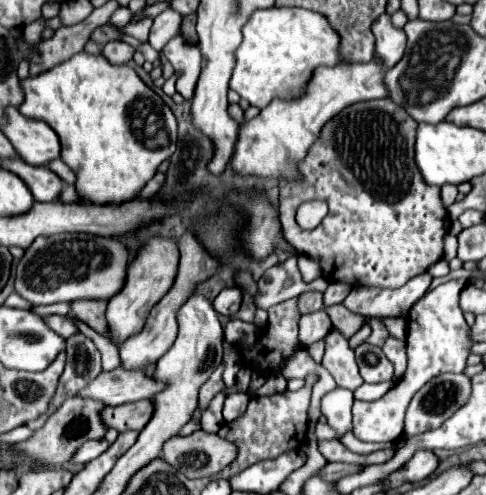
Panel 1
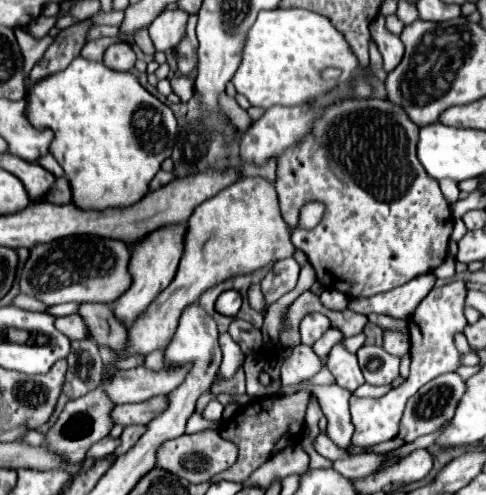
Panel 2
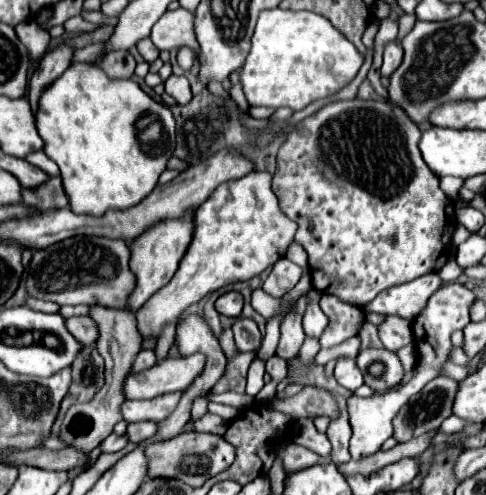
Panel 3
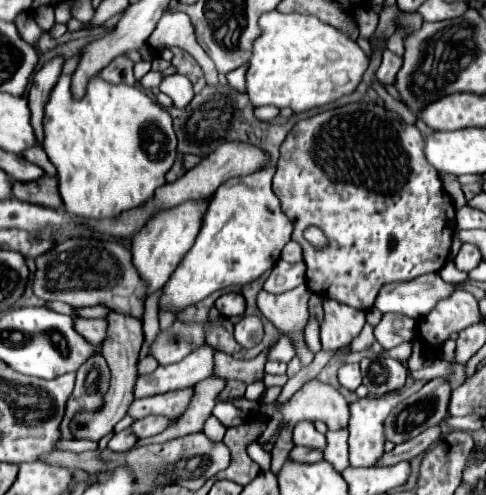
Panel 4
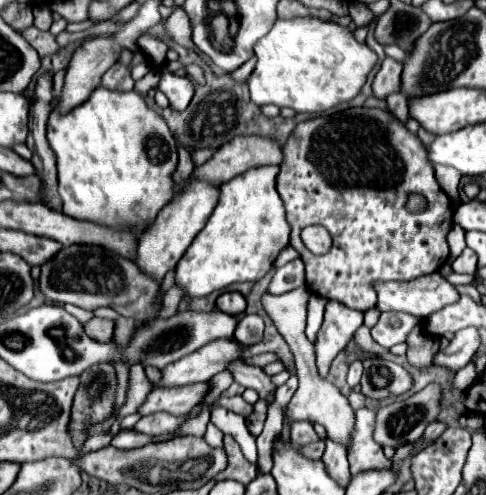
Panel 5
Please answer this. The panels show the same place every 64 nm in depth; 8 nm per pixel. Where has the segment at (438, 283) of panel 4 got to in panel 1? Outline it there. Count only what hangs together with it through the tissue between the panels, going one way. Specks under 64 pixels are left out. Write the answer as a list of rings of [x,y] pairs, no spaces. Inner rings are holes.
[[[424,272],[412,280],[408,280],[402,288],[388,290],[388,288],[378,288],[378,286],[358,286],[352,288],[352,292],[346,296],[342,302],[350,312],[356,312],[364,318],[372,316],[406,316],[408,308],[416,300],[420,300],[432,278]]]

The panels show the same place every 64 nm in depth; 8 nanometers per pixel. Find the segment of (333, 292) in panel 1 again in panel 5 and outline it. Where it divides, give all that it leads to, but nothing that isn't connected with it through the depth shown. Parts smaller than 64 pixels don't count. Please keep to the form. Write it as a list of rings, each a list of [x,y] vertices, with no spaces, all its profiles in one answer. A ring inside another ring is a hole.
[[[328,302],[322,328],[316,336],[316,364],[318,372],[326,376],[334,356],[352,340],[356,330],[364,324],[364,314],[340,302]]]

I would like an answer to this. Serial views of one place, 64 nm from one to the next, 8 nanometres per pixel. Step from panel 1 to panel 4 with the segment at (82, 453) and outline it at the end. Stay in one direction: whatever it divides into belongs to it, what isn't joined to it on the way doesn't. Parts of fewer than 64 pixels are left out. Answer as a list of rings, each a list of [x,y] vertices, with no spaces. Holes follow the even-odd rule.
[[[126,428],[126,430],[122,430],[122,432],[118,432],[118,434],[114,434],[110,438],[108,450],[112,450],[112,452],[126,452],[126,450],[130,450],[134,446],[134,442],[136,442],[136,436],[132,434],[130,428]]]

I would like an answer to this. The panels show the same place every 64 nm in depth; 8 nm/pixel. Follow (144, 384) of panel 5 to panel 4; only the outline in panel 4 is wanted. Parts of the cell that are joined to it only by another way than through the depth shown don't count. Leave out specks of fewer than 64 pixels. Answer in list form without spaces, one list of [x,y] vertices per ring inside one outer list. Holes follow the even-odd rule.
[[[162,289],[150,295],[145,301],[145,311],[142,317],[144,342],[142,344],[138,362],[147,355],[150,345],[157,336],[160,326],[158,318],[158,300],[162,294]]]

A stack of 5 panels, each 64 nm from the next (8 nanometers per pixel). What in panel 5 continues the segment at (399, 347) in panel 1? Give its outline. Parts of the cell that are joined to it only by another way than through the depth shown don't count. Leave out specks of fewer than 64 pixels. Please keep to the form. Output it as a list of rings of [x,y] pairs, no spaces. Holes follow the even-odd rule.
[[[384,312],[378,324],[372,328],[372,338],[384,348],[392,348],[394,344],[406,342],[416,324],[418,320],[414,316],[402,312]]]

